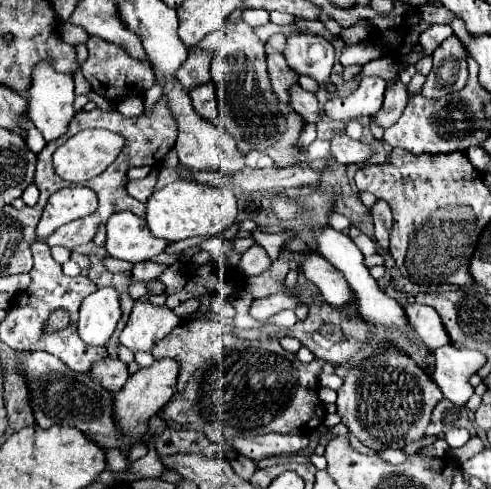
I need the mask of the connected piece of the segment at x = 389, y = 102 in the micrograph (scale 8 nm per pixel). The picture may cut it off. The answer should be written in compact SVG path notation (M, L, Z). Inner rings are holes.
M399 78L389 80L387 88L385 88L385 102L383 102L381 110L375 114L377 124L381 124L383 128L389 128L391 124L395 124L397 118L401 116L405 104L407 104L407 86Z

